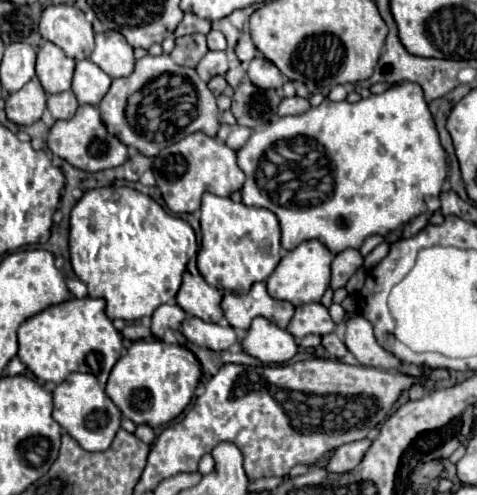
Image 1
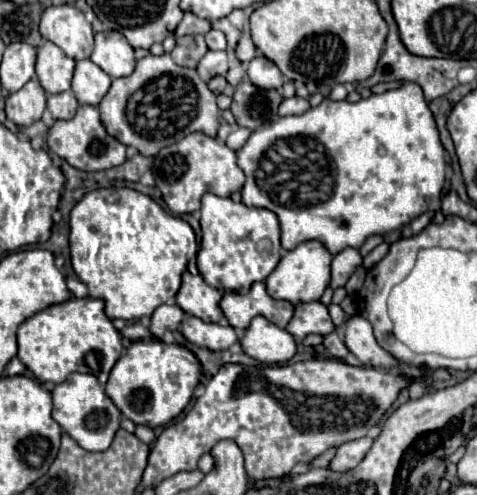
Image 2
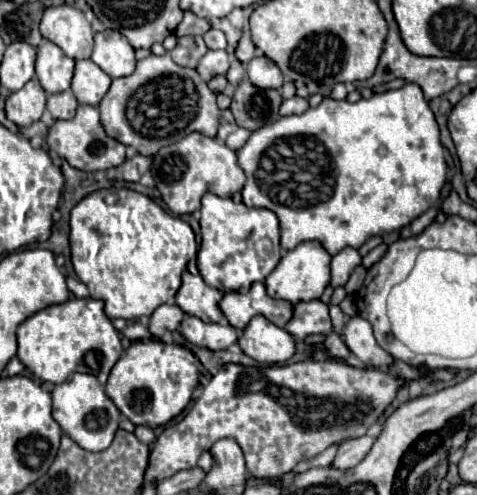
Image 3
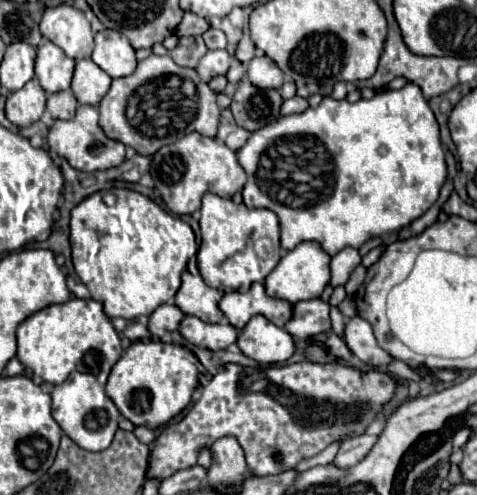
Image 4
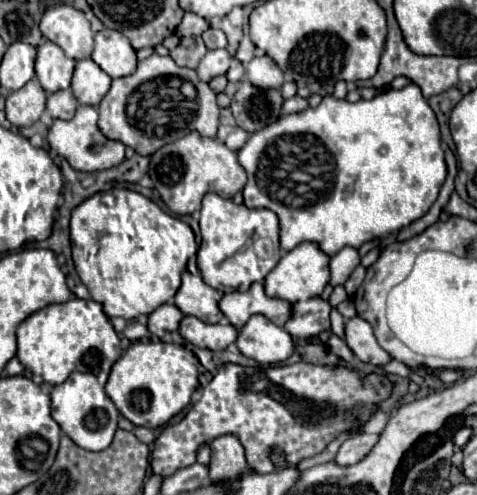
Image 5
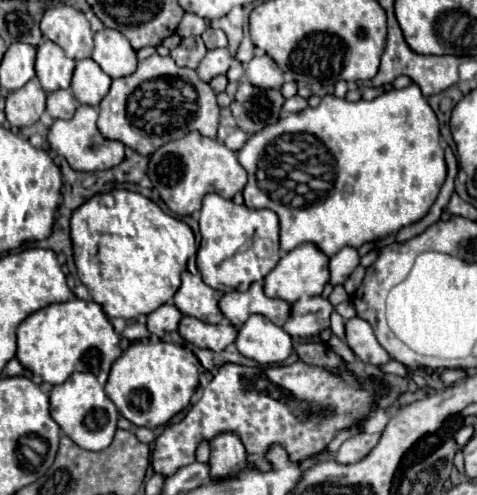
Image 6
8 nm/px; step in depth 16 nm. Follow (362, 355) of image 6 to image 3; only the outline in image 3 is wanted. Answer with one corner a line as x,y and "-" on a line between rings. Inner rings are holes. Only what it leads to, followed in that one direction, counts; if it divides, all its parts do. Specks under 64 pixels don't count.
352,316
346,322
344,328
344,342
348,346
348,350
366,366
372,368
390,368
396,360
392,358
392,354
388,354
384,348
378,346
374,334
372,334
372,326
368,320
360,318
360,316

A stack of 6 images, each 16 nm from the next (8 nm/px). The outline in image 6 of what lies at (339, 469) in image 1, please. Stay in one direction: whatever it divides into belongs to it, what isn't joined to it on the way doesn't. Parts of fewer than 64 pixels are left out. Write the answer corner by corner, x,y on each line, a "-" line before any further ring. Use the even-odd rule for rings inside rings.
366,432
348,438
340,446
340,450
336,452
336,462
338,464
356,464
356,462
360,462
376,446
378,438
380,438
380,434
366,434

